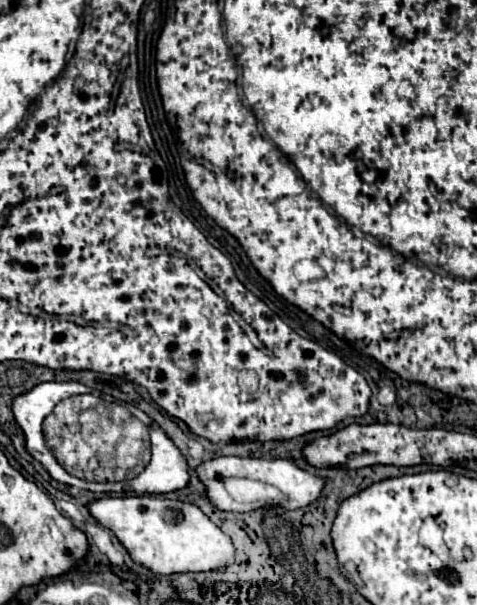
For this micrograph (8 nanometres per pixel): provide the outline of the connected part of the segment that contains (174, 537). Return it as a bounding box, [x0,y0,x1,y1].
[88,495,236,573]

